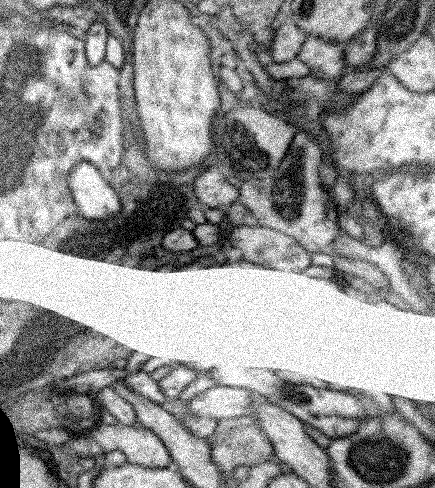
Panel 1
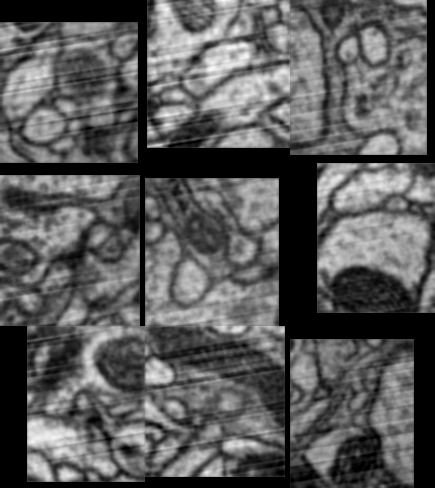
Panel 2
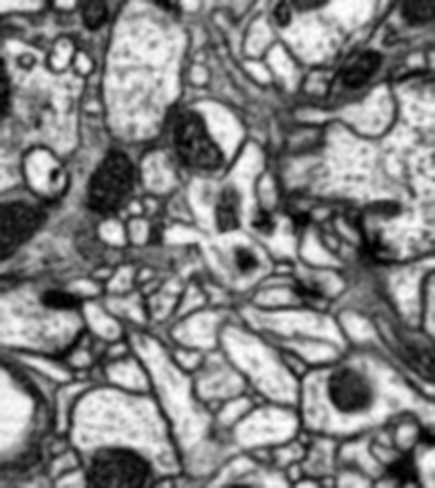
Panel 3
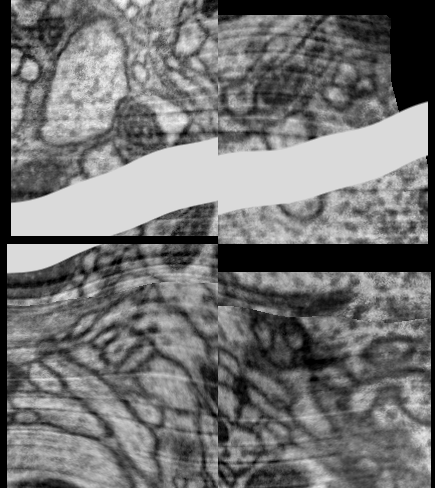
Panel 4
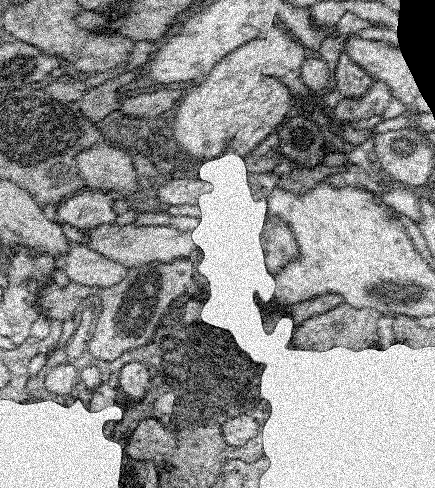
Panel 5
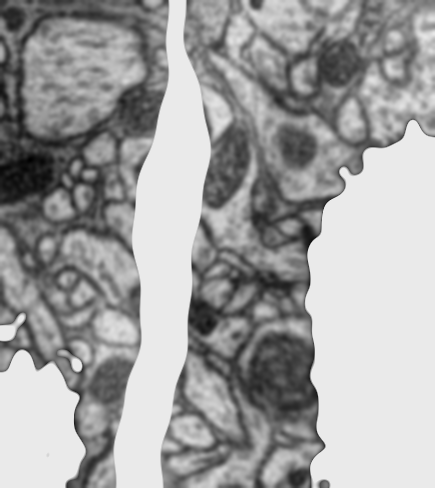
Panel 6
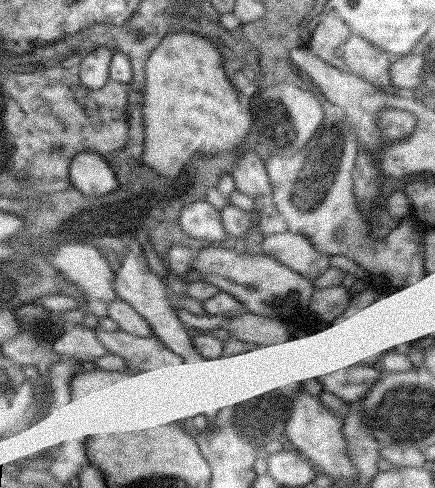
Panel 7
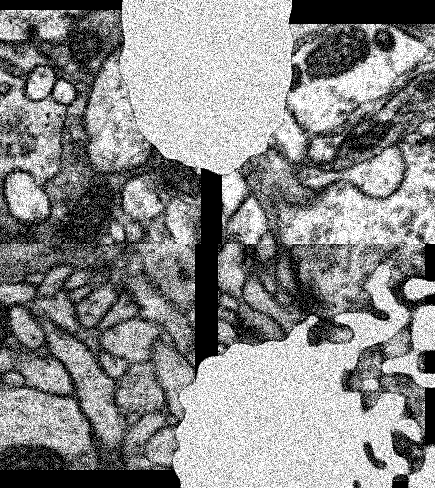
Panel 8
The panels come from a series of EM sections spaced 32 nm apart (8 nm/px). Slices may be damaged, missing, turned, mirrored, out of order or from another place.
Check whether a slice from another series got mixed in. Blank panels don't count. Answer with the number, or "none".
5

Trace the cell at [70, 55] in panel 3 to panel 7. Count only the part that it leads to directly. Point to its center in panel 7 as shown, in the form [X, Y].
[96, 66]

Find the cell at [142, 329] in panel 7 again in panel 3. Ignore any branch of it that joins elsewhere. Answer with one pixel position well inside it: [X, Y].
[105, 328]

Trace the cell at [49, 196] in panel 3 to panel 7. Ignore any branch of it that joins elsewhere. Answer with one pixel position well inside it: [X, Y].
[91, 173]

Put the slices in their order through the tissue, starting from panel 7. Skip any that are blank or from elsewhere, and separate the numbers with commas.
7, 6, 2, 4, 1, 8, 3

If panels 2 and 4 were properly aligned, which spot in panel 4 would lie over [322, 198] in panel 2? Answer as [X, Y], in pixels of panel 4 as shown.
[122, 431]

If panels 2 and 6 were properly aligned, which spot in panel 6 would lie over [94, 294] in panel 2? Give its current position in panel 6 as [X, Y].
[284, 275]

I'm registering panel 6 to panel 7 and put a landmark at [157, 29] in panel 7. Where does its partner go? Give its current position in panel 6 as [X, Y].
[30, 16]

